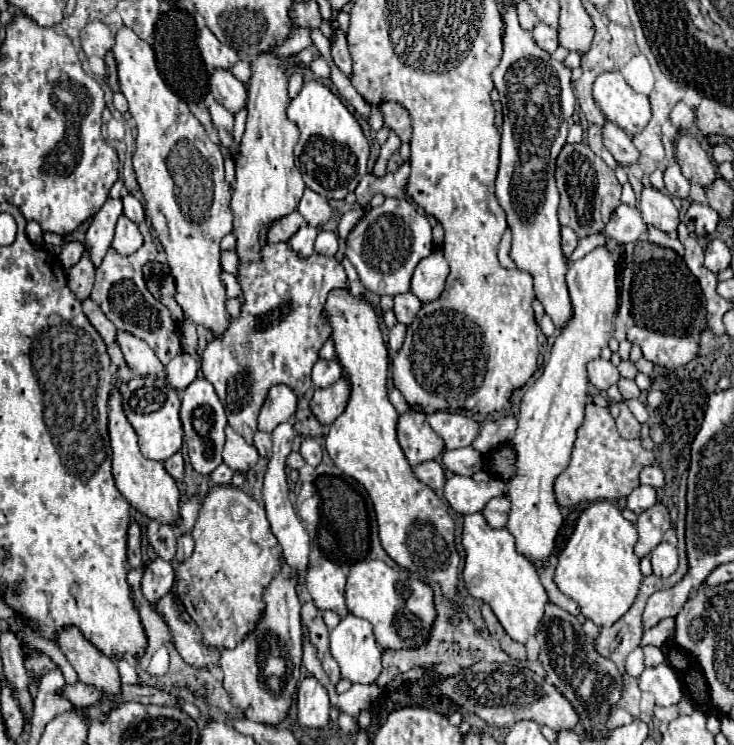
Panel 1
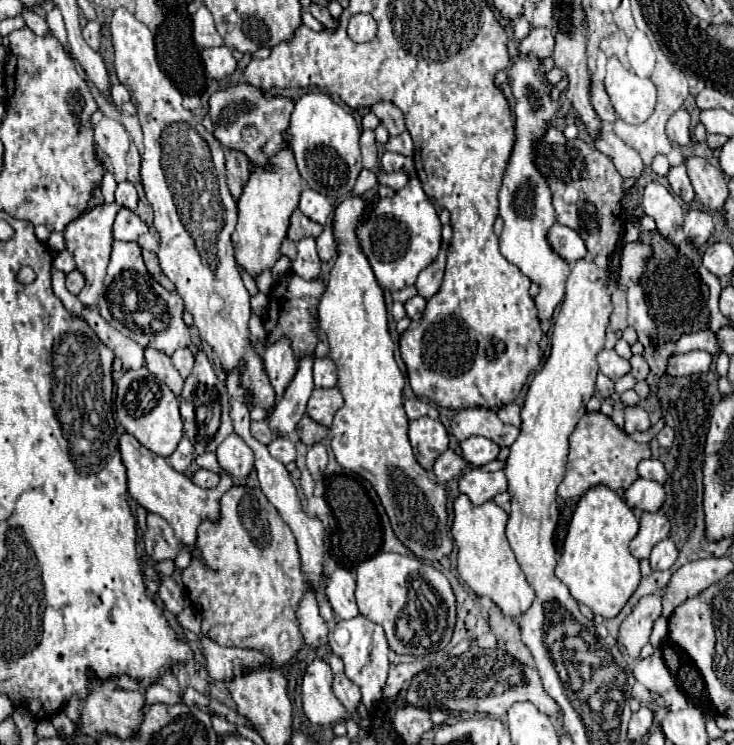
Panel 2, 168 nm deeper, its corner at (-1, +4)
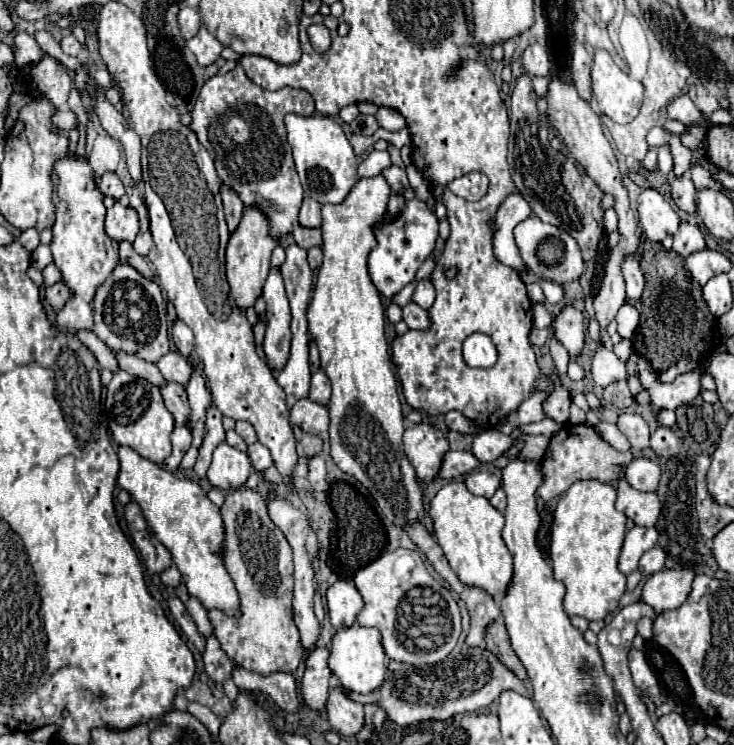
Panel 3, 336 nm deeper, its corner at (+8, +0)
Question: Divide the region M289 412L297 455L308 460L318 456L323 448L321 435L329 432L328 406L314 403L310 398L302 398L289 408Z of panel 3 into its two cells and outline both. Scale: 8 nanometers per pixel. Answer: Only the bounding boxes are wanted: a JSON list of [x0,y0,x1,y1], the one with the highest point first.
[[289,398,329,436],[293,426,323,460]]

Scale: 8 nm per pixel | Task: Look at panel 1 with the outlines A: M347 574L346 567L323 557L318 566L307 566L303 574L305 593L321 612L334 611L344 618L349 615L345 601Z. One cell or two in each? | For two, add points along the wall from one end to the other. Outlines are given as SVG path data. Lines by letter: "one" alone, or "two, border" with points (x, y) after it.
A: one

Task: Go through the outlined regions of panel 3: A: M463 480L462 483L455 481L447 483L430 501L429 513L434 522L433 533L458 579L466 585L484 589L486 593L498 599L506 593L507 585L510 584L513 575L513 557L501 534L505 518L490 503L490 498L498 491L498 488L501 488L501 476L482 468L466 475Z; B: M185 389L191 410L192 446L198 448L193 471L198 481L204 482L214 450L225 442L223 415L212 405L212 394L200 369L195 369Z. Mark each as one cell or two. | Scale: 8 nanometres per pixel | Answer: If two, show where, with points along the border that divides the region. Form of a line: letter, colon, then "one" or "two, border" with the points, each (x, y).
A: two, border (463, 482), (471, 492), (485, 496), (489, 500)
B: two, border (212, 405), (205, 411), (203, 436), (198, 448)

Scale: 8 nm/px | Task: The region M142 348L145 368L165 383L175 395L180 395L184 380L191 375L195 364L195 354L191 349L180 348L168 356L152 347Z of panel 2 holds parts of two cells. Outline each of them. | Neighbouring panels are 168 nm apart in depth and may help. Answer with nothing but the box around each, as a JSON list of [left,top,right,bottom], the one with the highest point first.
[[142,347,184,395],[171,347,195,380]]

